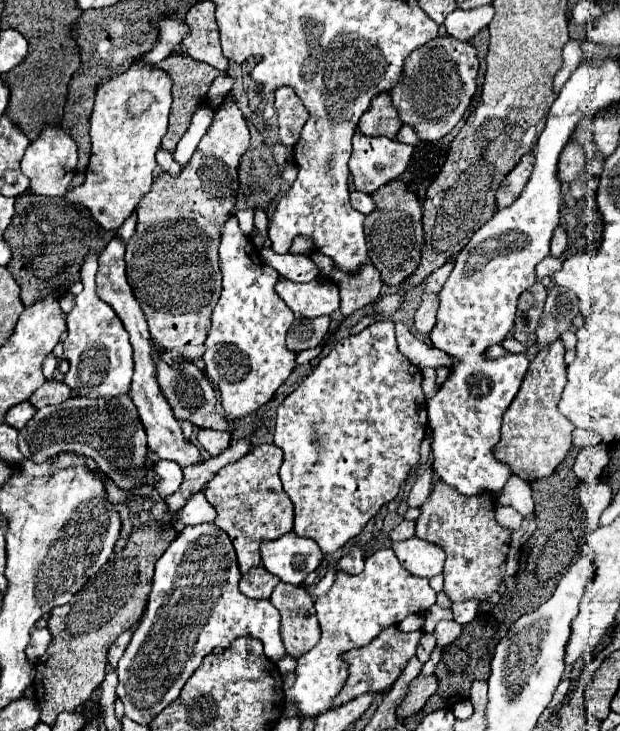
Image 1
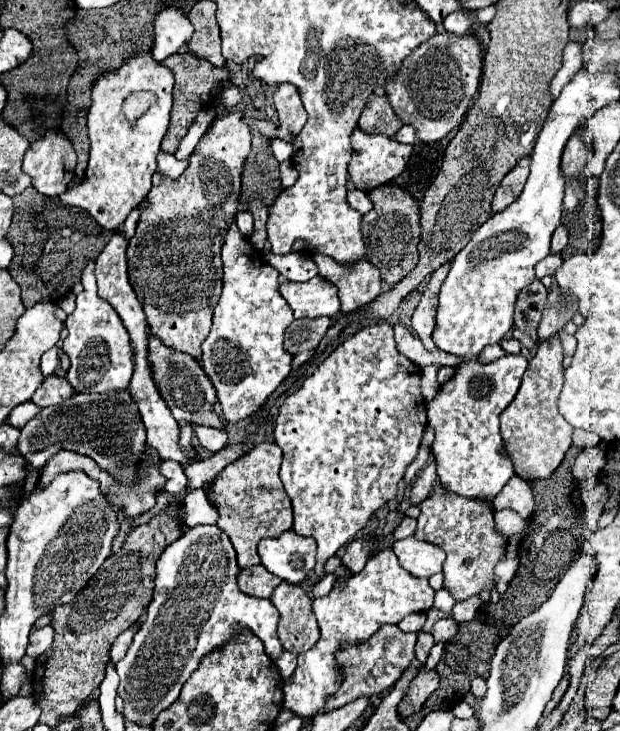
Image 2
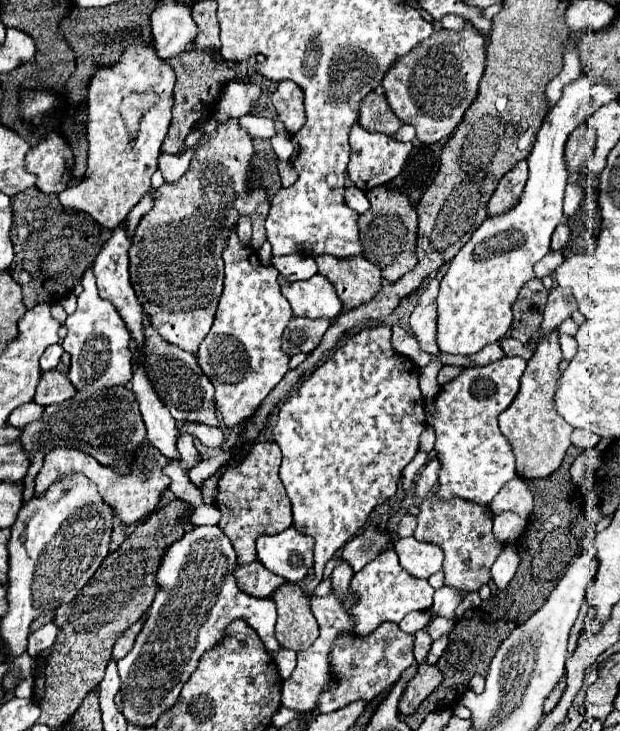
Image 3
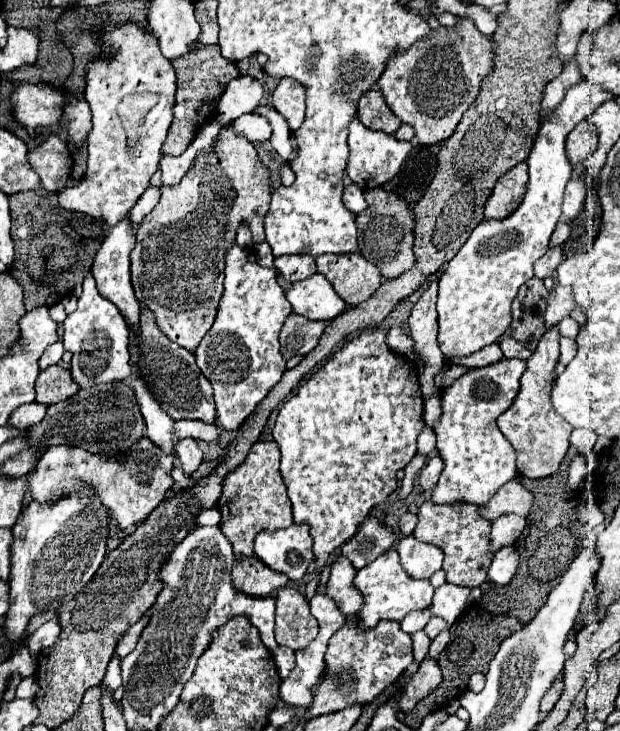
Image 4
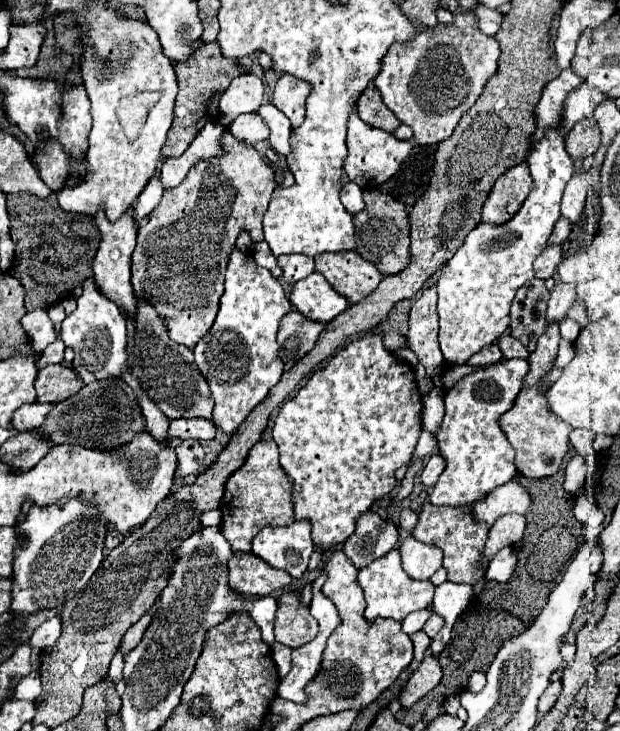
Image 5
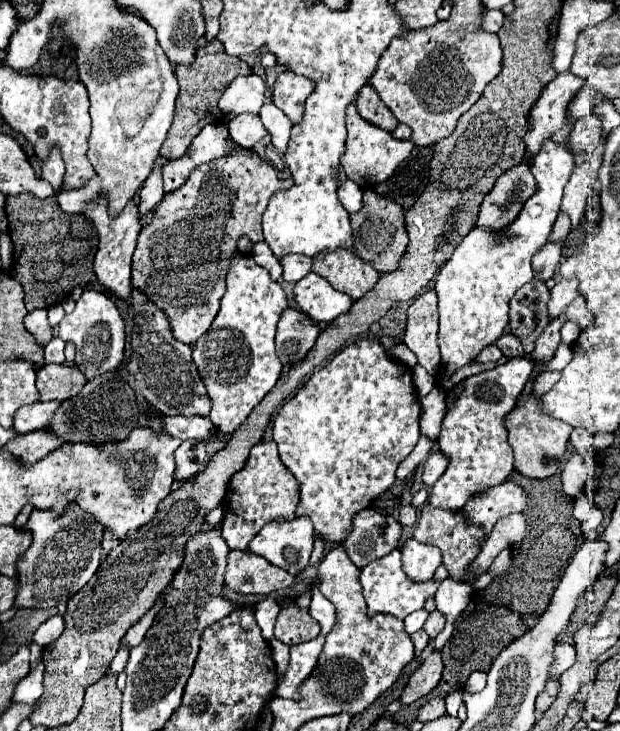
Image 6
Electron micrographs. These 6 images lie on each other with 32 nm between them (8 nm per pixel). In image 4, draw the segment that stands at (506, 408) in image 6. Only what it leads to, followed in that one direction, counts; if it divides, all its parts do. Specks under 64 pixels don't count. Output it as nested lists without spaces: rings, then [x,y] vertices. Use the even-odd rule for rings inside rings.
[[[505,357],[486,368],[472,368],[440,394],[442,416],[434,426],[436,450],[444,462],[444,470],[434,488],[432,500],[438,504],[472,502],[486,504],[508,480],[516,478],[514,448],[500,432],[496,418],[508,410],[520,390],[520,376],[526,362]]]

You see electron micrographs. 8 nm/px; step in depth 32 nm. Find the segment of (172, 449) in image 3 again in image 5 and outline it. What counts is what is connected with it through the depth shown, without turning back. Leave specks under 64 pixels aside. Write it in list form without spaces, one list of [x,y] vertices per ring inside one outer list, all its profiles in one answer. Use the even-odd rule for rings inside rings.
[[[142,388],[138,390],[138,396],[140,396],[140,408],[142,408],[142,414],[144,414],[144,420],[146,420],[146,432],[162,442],[162,444],[168,444],[172,440],[172,436],[168,434],[168,428],[170,428],[170,418],[158,408],[154,406],[154,402],[150,402],[150,398],[142,392]]]

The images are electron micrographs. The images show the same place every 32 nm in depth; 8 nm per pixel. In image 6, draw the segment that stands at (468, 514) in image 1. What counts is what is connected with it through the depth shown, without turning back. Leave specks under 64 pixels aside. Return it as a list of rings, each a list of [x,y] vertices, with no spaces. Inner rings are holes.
[[[426,504],[418,516],[416,528],[414,528],[414,538],[422,544],[434,544],[436,548],[442,550],[444,556],[444,566],[450,572],[450,578],[454,580],[466,580],[466,582],[474,582],[476,576],[470,576],[470,564],[474,562],[474,558],[480,552],[480,544],[482,538],[486,536],[484,526],[474,526],[470,522],[466,522],[468,518],[464,516],[462,510],[444,510],[444,508],[434,508],[430,504]]]

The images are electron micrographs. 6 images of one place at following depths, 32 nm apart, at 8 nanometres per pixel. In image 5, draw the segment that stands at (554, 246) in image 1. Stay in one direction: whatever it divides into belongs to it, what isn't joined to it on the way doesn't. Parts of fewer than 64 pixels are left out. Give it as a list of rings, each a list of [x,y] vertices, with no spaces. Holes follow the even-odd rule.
[[[560,218],[554,226],[554,232],[550,236],[550,244],[562,244],[570,234],[570,220],[568,218]]]

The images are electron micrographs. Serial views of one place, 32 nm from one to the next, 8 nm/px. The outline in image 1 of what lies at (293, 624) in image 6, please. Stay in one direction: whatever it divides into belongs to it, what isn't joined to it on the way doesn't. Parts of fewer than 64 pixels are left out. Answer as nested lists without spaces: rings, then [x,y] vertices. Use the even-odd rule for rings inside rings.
[[[280,582],[274,588],[270,602],[282,614],[280,632],[286,652],[292,658],[300,658],[314,644],[318,644],[320,626],[314,610],[314,600],[304,588]]]

